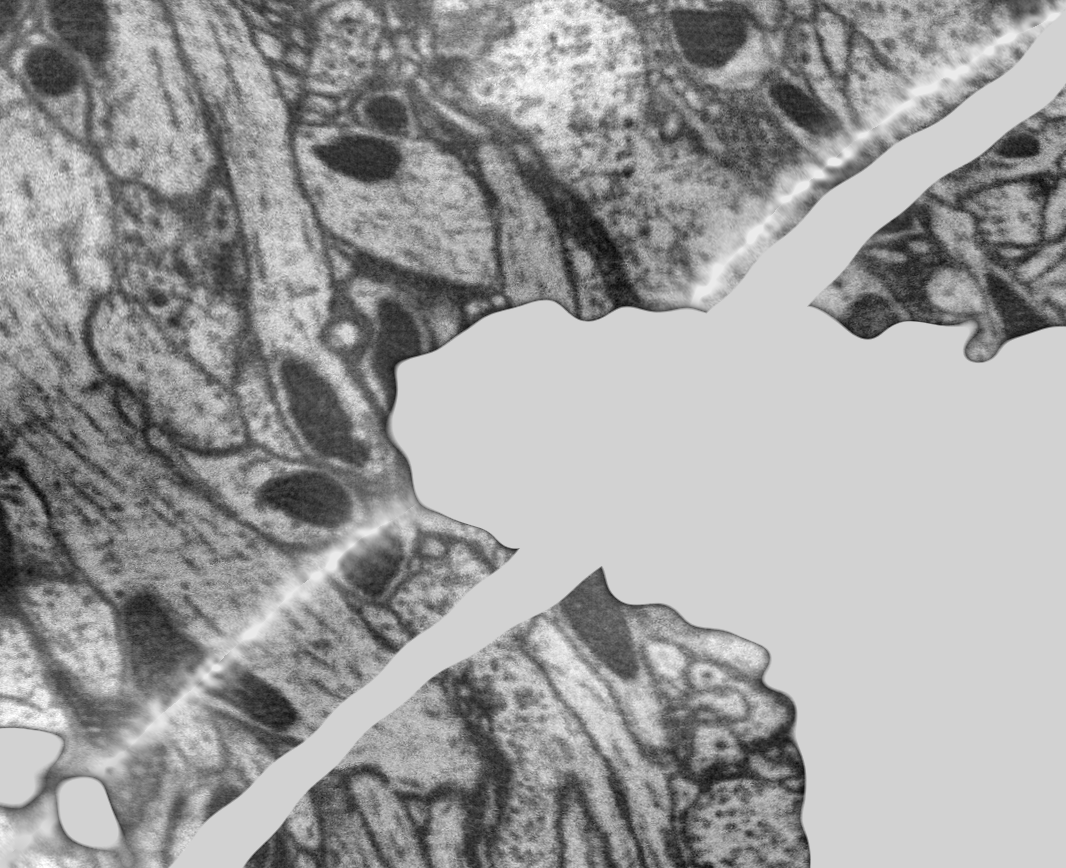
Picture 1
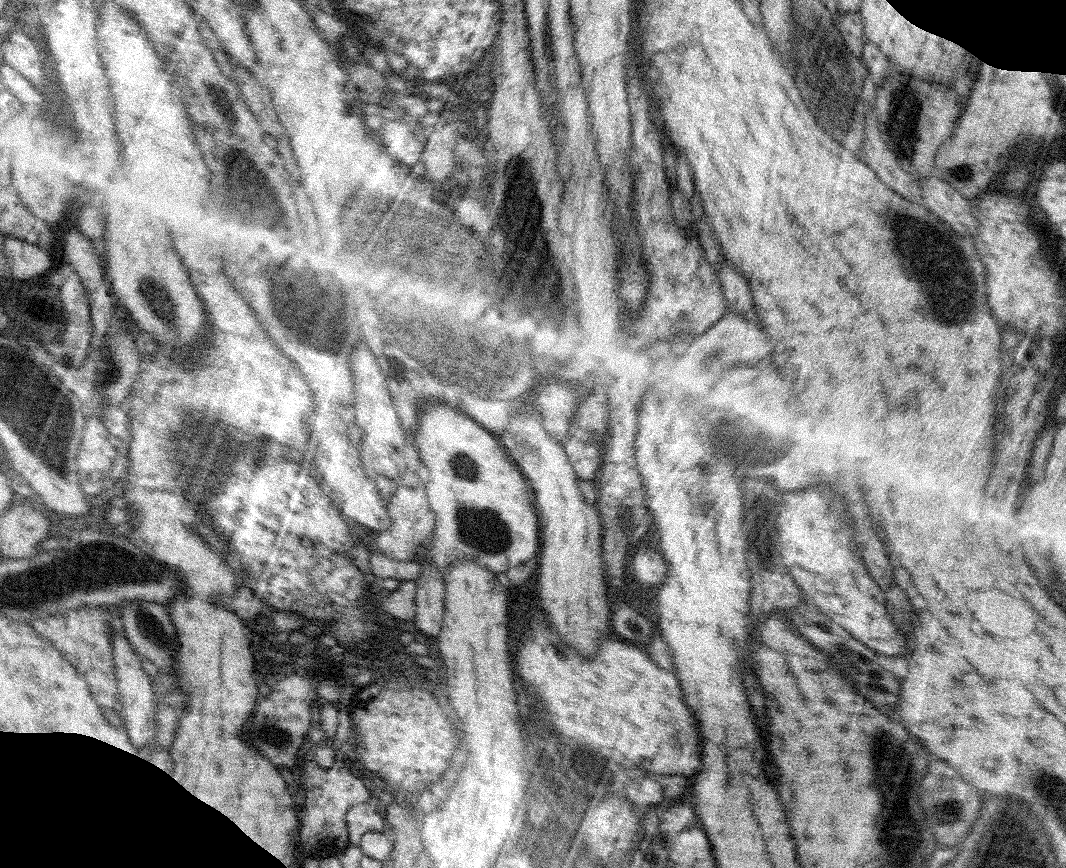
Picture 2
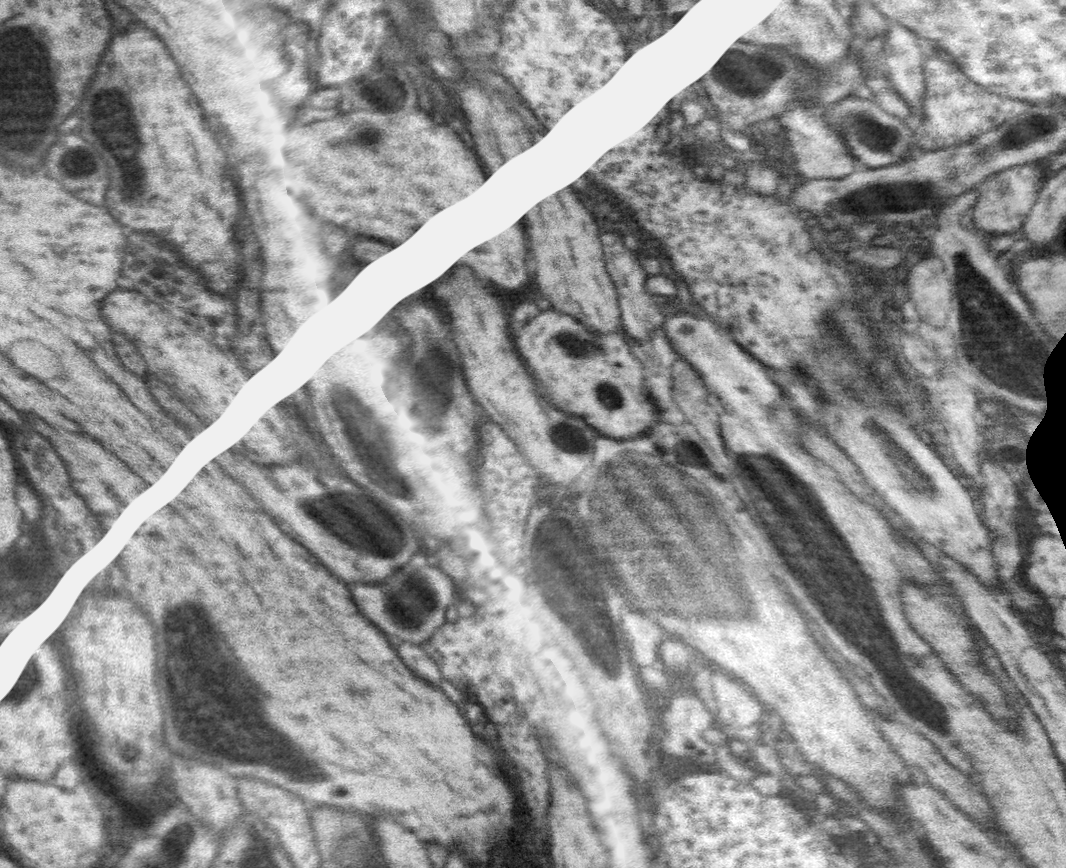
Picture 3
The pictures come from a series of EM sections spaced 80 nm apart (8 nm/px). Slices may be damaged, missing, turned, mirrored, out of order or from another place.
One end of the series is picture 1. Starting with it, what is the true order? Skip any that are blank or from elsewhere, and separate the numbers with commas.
1, 3, 2

